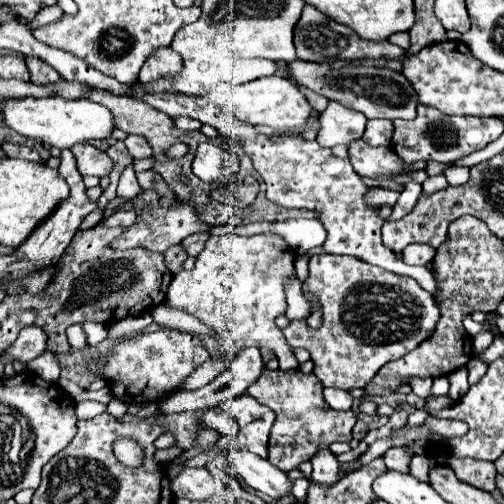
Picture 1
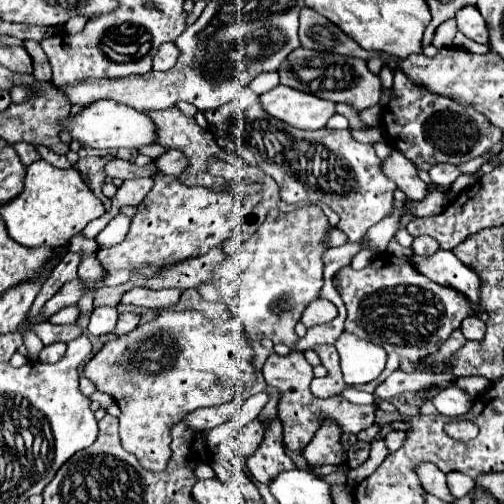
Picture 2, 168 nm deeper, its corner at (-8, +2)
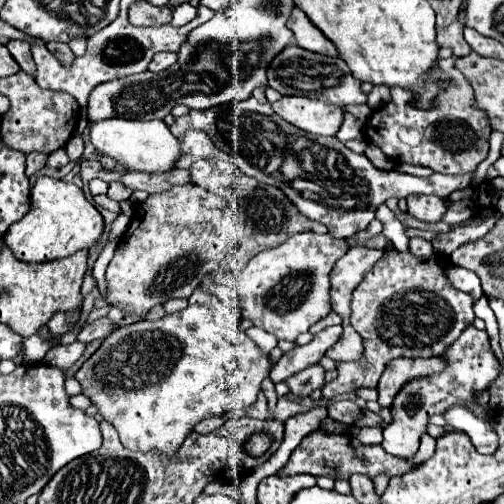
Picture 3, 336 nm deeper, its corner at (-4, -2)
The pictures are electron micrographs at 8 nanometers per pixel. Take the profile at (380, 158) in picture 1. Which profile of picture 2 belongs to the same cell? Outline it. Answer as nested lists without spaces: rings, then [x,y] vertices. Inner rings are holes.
[[[394,150],[394,154],[384,162],[384,172],[398,184],[408,200],[422,202],[428,196],[428,184],[418,178],[416,166],[412,166],[398,150]]]

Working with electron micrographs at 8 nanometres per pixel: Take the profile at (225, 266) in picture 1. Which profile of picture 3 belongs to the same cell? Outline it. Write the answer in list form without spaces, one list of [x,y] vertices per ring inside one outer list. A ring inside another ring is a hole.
[[[308,230],[304,234],[292,234],[284,244],[258,252],[236,276],[236,294],[242,304],[242,318],[274,334],[278,340],[294,342],[298,334],[306,332],[314,322],[330,312],[328,274],[346,250],[344,240]]]

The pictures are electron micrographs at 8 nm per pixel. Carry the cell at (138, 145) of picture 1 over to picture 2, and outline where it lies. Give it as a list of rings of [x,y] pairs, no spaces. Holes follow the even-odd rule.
[[[168,150],[164,156],[160,156],[156,160],[156,164],[160,166],[160,170],[164,174],[172,174],[172,176],[180,176],[186,168],[188,168],[188,158],[180,152],[180,150]]]

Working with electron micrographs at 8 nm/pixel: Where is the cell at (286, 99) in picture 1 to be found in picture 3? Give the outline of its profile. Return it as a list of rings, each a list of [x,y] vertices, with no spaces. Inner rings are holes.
[[[280,98],[272,104],[272,110],[290,122],[292,126],[312,132],[312,134],[322,134],[322,136],[334,136],[342,124],[342,110],[340,106],[332,106],[326,102],[316,102],[310,98]]]

